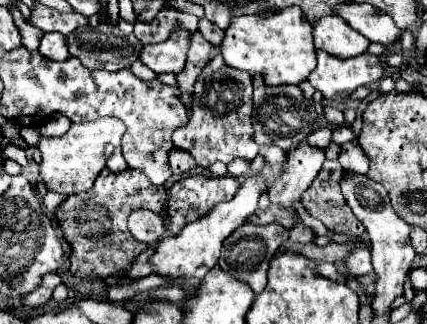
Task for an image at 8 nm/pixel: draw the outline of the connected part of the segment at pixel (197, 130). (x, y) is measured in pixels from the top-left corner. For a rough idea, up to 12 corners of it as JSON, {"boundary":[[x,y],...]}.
{"boundary":[[220,55],[204,67],[190,123],[172,135],[200,167],[252,139],[252,77]]}

